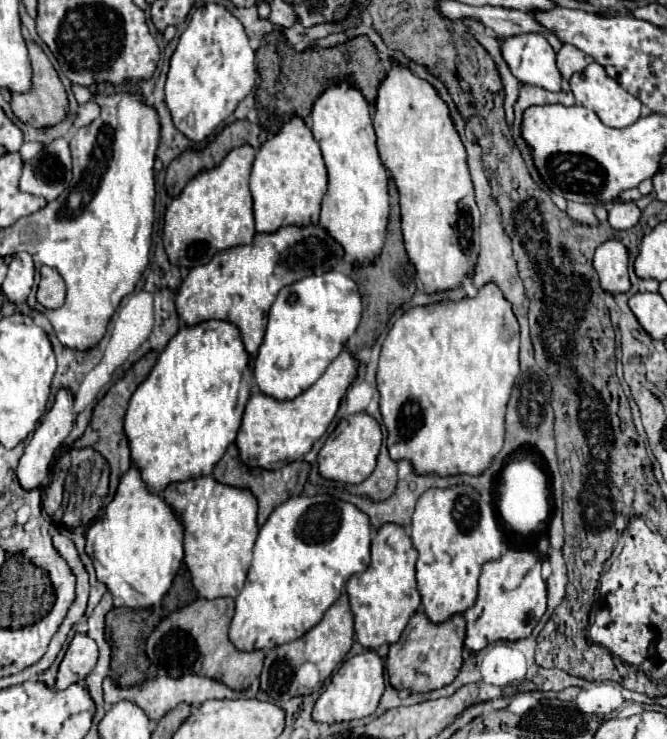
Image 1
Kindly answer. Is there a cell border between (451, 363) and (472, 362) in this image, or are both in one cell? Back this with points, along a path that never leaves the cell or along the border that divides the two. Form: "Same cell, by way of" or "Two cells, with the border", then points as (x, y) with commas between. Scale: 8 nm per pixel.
Same cell, by way of (461, 361)

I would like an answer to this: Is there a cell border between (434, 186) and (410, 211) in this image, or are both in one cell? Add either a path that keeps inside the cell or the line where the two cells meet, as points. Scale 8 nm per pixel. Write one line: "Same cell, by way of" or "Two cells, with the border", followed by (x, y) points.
Same cell, by way of (421, 199)

